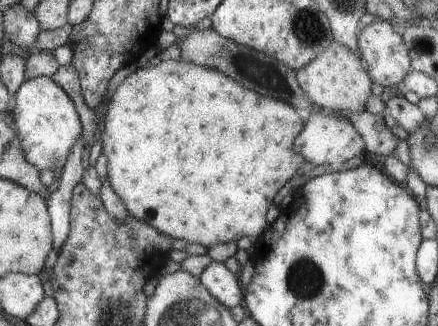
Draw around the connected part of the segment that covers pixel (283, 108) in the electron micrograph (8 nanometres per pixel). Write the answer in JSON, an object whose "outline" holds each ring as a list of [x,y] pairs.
{"outline":[[[160,61],[153,67],[136,68],[118,84],[107,103],[103,119],[103,133],[101,135],[102,153],[107,159],[107,183],[113,189],[121,202],[125,205],[131,217],[153,227],[155,231],[172,239],[185,241],[187,244],[197,244],[209,249],[217,243],[237,241],[239,237],[253,237],[255,241],[263,236],[267,229],[265,211],[273,201],[273,195],[291,179],[297,167],[303,163],[303,156],[294,150],[294,140],[303,130],[303,121],[299,119],[295,109],[282,100],[259,97],[255,91],[233,83],[233,79],[225,77],[215,69],[203,67],[195,63],[183,61]]]}

